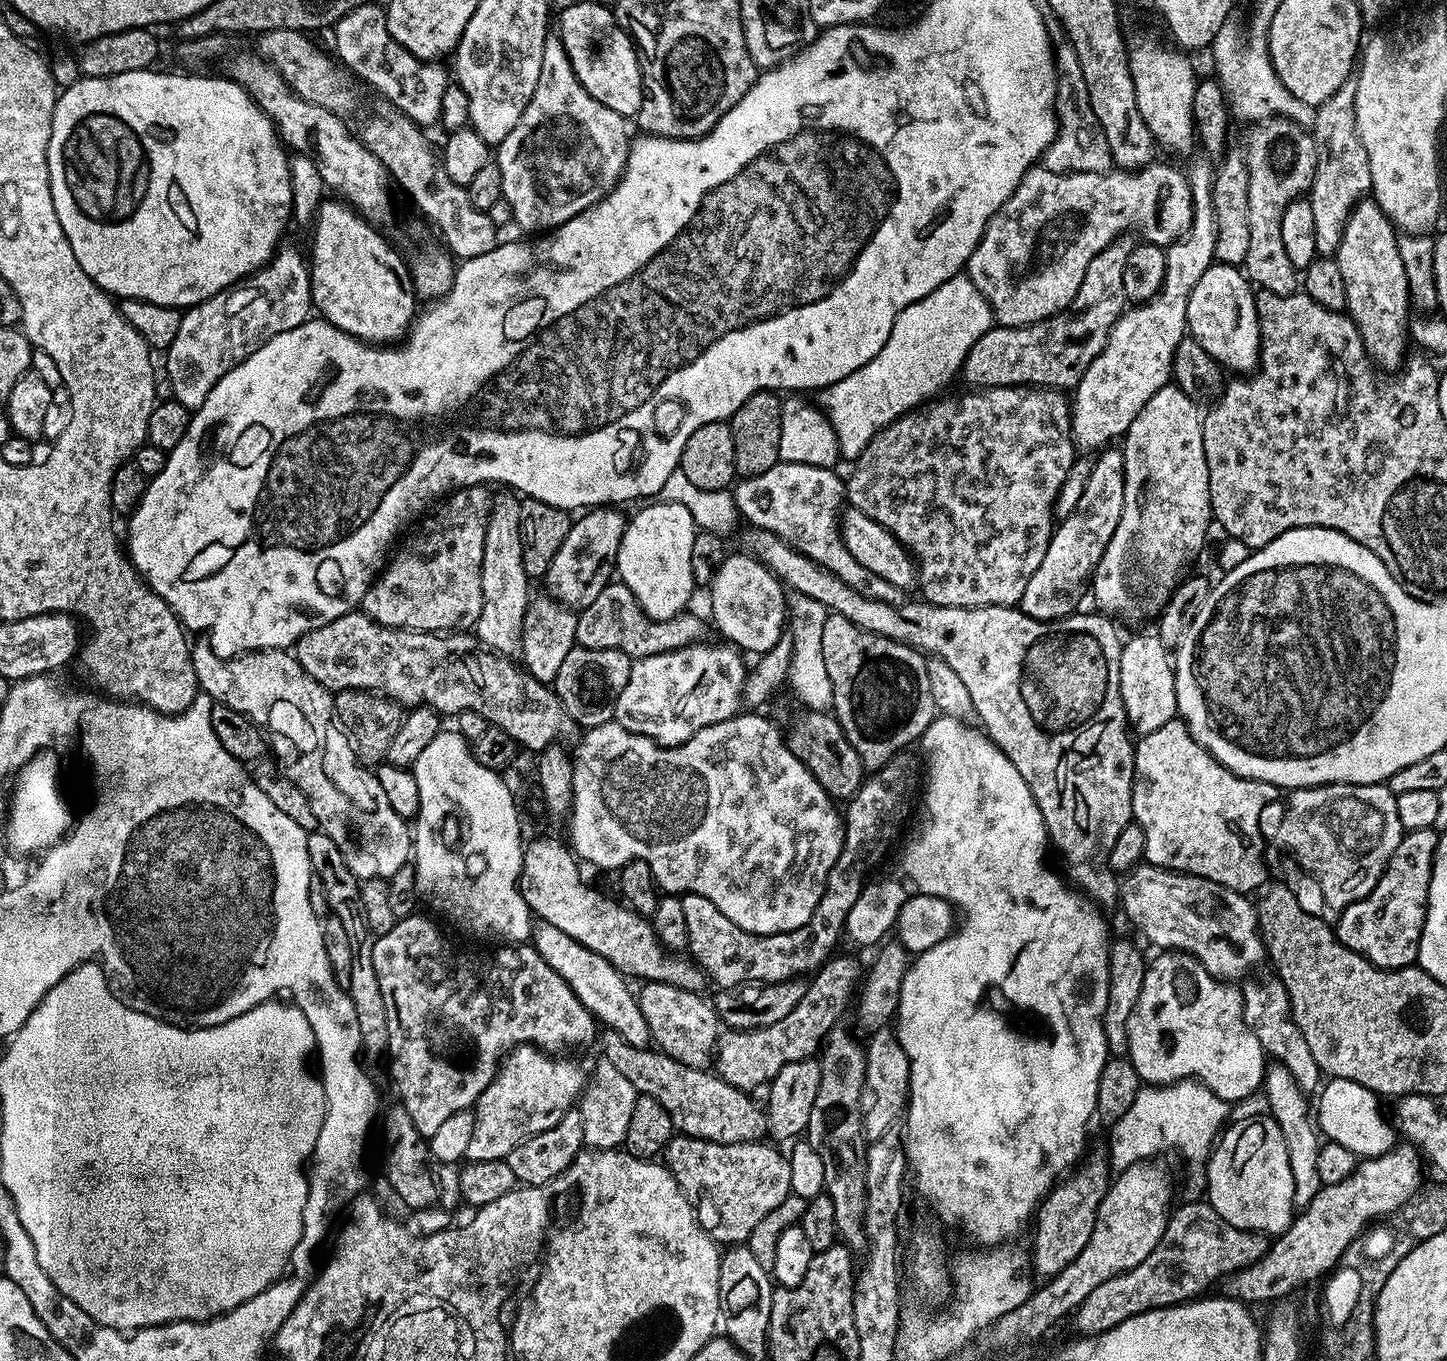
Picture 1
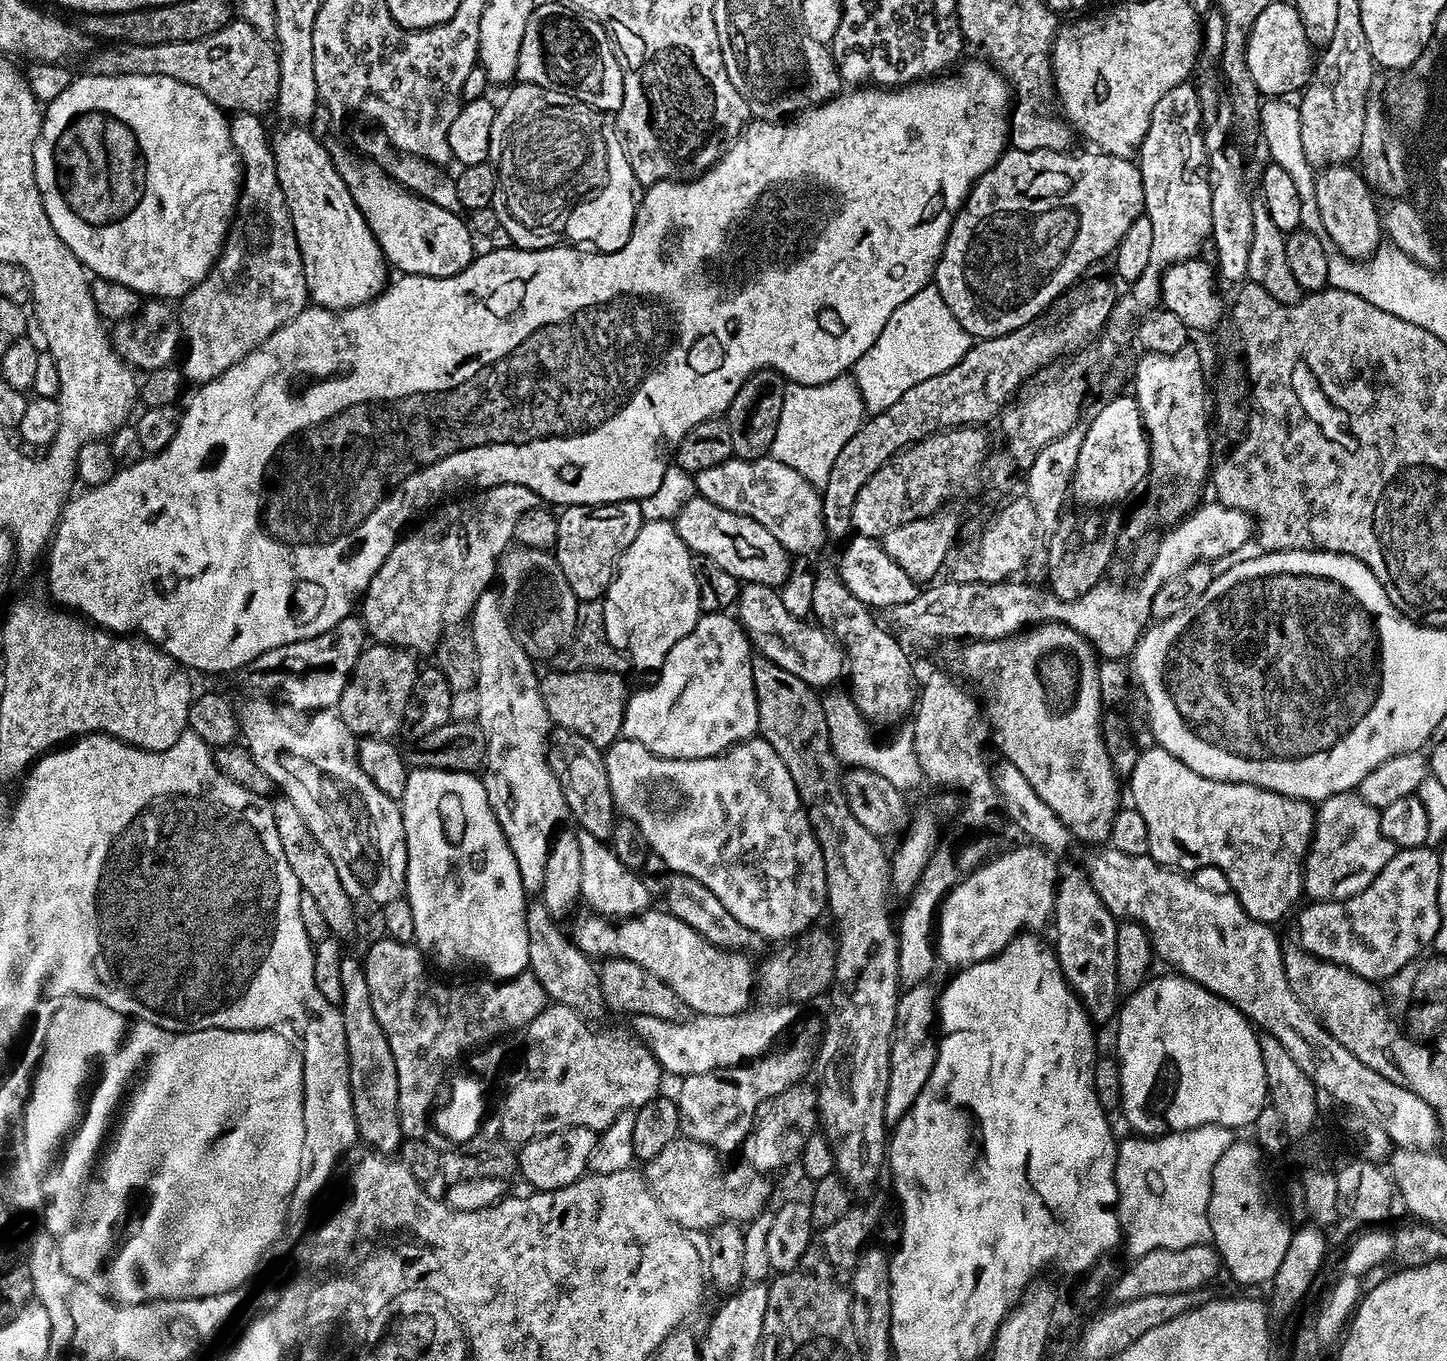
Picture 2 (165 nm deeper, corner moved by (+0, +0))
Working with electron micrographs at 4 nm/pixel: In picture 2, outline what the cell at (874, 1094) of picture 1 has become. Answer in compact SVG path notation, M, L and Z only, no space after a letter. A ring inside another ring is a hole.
M925 982L905 989L896 1001L895 1026L891 1044L891 1078L888 1083L888 1106L886 1120L896 1125L917 1101L918 1094L925 1088L936 1061L937 1039L934 1033L936 1024L936 990Z

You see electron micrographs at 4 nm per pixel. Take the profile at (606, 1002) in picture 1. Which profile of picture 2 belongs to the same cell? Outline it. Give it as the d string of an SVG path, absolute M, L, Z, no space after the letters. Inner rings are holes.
M795 1004L749 1007L729 1016L697 1016L681 1020L654 1018L654 1014L636 1012L631 1017L635 1039L647 1046L660 1063L661 1069L675 1078L706 1074L719 1068L735 1068L773 1051L776 1039L796 1020Z

